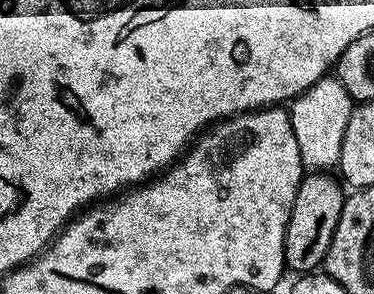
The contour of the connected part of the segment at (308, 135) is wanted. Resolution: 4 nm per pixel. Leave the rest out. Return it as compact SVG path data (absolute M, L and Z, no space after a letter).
M325 77L310 85L302 94L291 100L288 116L298 140L298 153L305 168L332 169L339 164L342 153L342 137L346 137L346 125L350 125L354 100L335 77Z

